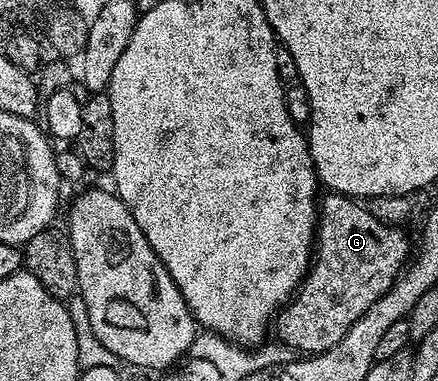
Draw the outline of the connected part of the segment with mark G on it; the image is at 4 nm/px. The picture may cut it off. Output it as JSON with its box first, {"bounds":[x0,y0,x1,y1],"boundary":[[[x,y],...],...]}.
{"bounds":[273,192,413,355],"boundary":[[[328,192],[326,196],[317,205],[317,256],[312,260],[302,285],[273,321],[274,336],[303,355],[324,353],[333,347],[333,343],[341,343],[345,331],[349,331],[349,327],[357,323],[357,319],[361,319],[361,315],[365,315],[365,311],[369,311],[389,287],[393,287],[413,253],[413,241],[411,245],[406,231],[386,225],[383,222],[386,220],[372,213],[366,204],[344,197],[342,193]]]}

